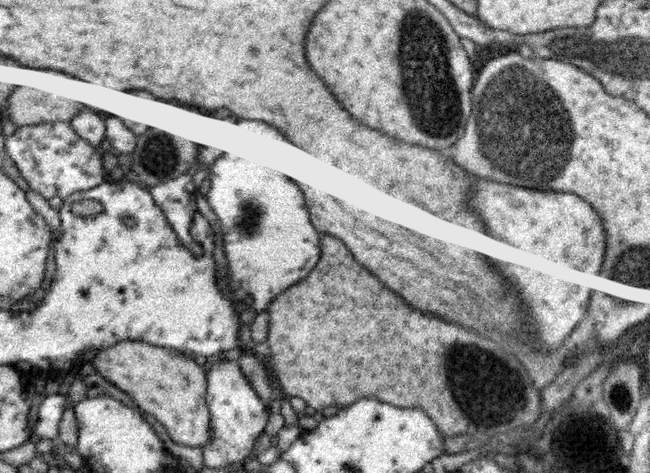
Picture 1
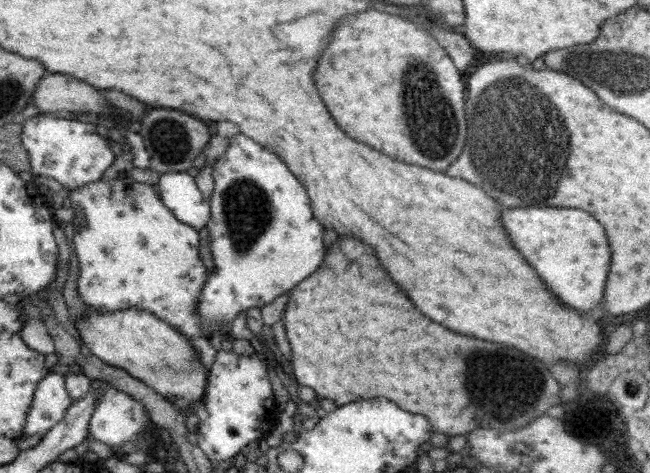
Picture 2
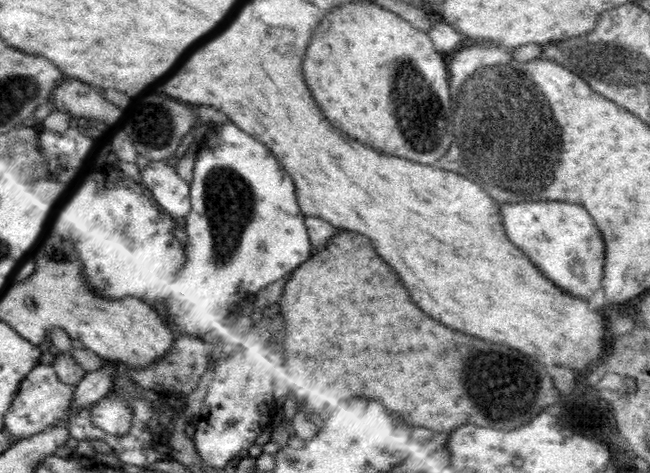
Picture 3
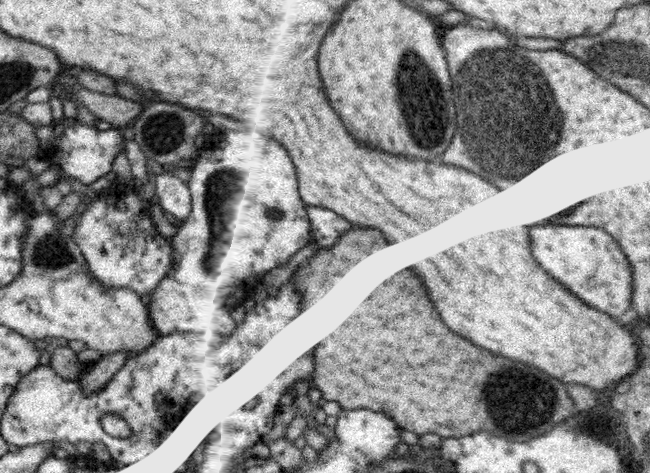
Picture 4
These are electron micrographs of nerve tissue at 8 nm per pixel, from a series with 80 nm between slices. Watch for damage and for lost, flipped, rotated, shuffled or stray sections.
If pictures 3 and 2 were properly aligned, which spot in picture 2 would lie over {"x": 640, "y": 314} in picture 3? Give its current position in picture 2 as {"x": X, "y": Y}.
{"x": 648, "y": 320}

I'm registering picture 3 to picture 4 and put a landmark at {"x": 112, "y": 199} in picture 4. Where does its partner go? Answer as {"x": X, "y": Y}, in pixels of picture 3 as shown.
{"x": 101, "y": 190}

